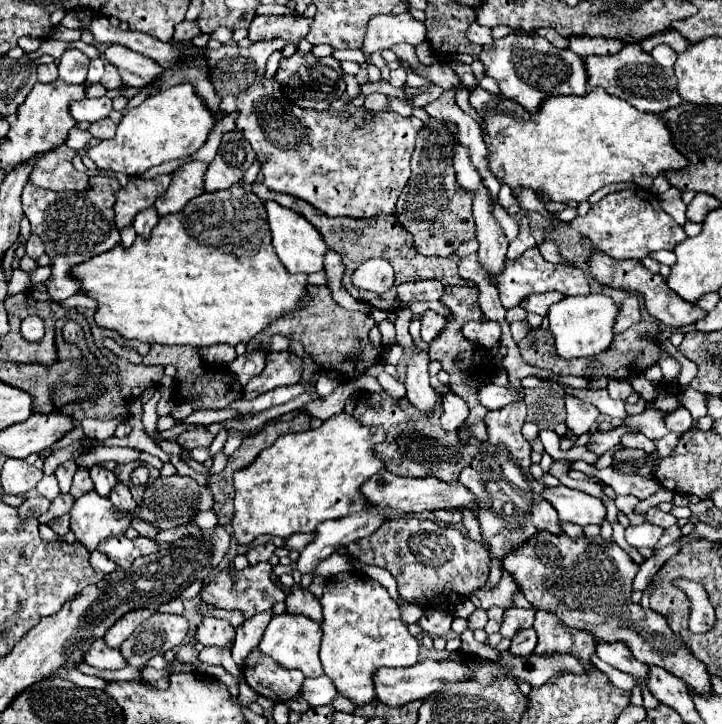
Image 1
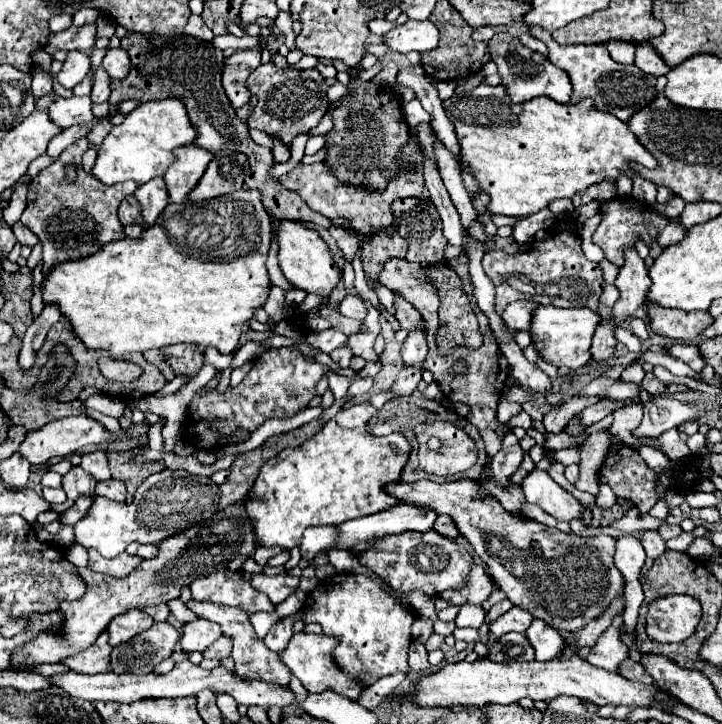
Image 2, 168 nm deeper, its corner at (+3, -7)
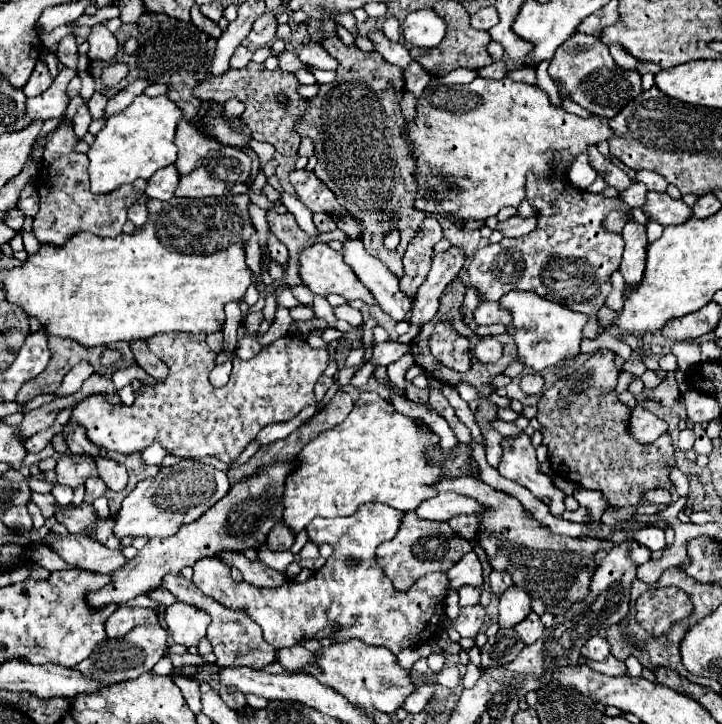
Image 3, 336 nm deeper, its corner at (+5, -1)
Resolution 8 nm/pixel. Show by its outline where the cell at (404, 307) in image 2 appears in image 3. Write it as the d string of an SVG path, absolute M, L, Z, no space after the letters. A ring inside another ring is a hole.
M348 239L344 243L344 261L352 267L364 287L374 295L384 313L388 313L394 321L404 321L406 313L412 307L410 297L402 293L398 277L376 257L370 257L364 251L362 241Z

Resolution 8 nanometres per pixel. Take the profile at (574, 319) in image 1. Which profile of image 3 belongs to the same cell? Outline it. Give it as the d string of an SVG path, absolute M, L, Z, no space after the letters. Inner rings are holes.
M512 291L500 299L500 305L504 309L510 309L514 317L512 323L508 325L508 333L514 337L518 345L518 357L524 361L524 365L532 367L534 371L544 371L562 361L570 361L578 357L580 341L582 341L582 327L588 321L584 313L570 311L530 291L528 293Z

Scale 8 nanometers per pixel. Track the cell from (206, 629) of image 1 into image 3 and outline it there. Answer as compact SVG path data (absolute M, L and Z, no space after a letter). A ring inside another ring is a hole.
M176 601L166 609L166 625L176 643L184 647L192 647L206 637L210 615L198 607Z

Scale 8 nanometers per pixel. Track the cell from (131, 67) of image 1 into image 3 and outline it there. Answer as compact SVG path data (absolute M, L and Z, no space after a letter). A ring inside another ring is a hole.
M104 25L92 27L88 43L90 43L88 57L92 61L112 61L118 53L118 41Z

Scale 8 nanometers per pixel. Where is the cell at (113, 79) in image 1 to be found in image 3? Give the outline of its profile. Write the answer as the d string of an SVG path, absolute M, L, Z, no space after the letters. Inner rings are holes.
M94 93L94 95L90 97L90 101L88 101L88 109L90 109L90 113L92 113L94 119L98 119L98 117L104 115L106 101L108 101L108 99L106 99L106 95L102 95L102 93Z

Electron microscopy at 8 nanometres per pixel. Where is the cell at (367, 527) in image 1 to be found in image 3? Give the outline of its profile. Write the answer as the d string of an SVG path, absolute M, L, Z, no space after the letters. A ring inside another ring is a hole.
M438 493L432 499L426 499L422 505L418 505L416 515L430 519L430 521L448 521L454 515L470 513L480 515L484 507L478 501L472 501L470 497L458 495L458 493Z

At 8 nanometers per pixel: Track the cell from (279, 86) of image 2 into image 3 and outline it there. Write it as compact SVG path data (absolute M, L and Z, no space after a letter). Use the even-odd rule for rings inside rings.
M248 63L244 69L230 69L222 77L206 77L206 81L194 89L194 95L198 99L214 99L222 103L228 99L244 101L248 107L240 117L250 127L252 137L274 145L282 155L298 155L300 137L294 133L294 125L302 119L302 109L306 109L306 97L298 93L298 87L300 81L294 73L286 73L282 69L268 71L260 63Z

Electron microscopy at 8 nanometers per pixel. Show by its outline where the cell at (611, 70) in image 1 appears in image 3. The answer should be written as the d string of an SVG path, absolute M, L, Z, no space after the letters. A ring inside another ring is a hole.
M574 33L568 41L560 45L560 49L554 53L554 61L550 61L548 73L554 81L562 83L562 97L570 97L580 107L588 109L590 113L612 119L620 113L622 107L626 107L634 97L642 91L642 77L636 69L622 69L614 63L610 51L598 37Z

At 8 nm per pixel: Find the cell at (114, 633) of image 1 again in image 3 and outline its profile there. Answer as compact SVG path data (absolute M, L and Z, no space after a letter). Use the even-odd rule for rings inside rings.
M118 607L106 621L106 633L108 637L124 637L130 633L130 629L146 623L158 623L158 615L154 609L142 609L142 607Z

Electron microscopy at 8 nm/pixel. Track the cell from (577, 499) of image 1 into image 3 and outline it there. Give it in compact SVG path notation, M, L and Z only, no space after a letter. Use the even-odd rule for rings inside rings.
M520 435L516 439L502 439L504 447L504 457L502 463L498 465L498 473L506 479L512 479L526 487L534 497L550 499L548 507L550 513L560 517L564 509L564 497L566 493L560 491L552 477L540 471L540 463L536 459L536 451L530 443L528 435Z

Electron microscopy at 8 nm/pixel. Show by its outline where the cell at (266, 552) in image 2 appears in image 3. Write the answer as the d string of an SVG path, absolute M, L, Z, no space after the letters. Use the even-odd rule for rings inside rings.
M274 525L266 539L266 545L272 551L286 551L286 549L290 549L292 543L294 543L294 533L284 525Z

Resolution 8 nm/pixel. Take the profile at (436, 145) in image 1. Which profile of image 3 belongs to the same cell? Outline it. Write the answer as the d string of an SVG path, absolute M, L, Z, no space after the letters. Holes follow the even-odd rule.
M426 217L414 239L410 241L406 253L404 253L404 277L400 279L400 287L408 297L414 297L418 285L424 283L432 255L434 255L434 245L444 237L442 227L436 217Z

